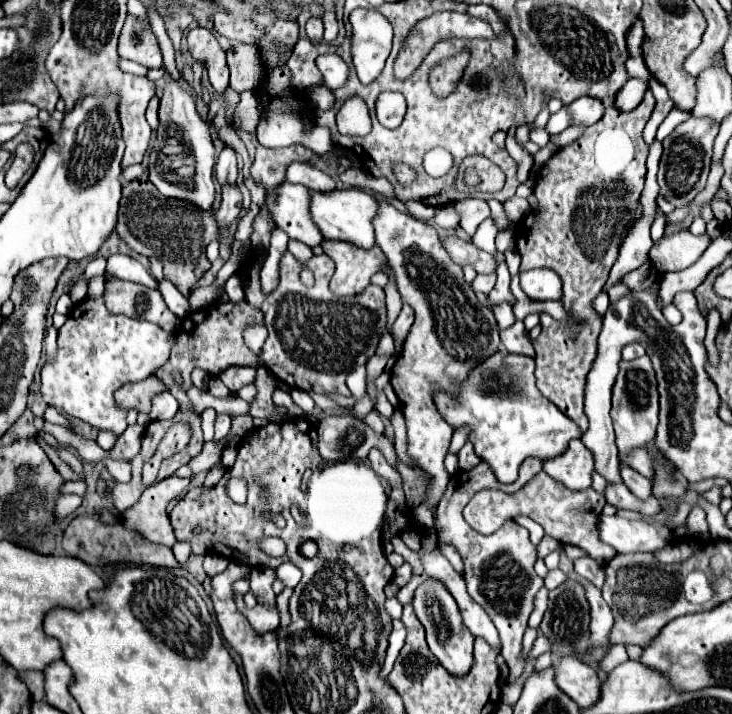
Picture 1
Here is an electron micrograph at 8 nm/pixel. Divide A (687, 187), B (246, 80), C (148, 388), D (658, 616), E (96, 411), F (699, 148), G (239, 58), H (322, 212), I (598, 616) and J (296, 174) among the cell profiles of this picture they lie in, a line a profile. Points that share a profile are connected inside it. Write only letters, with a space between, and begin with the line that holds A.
A F
B G
C
D
E
H
I
J

